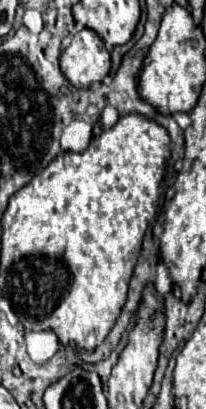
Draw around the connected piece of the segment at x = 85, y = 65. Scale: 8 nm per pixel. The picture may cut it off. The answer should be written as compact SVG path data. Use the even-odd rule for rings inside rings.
M84 28L74 34L68 48L62 50L60 68L72 86L90 88L110 72L110 54L102 38L94 30Z

